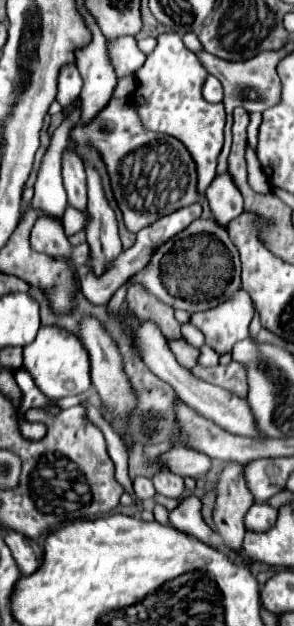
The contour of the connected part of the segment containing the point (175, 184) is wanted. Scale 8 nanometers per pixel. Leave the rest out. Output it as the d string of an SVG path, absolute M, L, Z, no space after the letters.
M113 98L91 126L75 126L71 140L79 146L91 144L103 154L117 204L131 232L139 232L159 218L203 200L197 190L197 164L183 142L169 134L147 130L135 106L125 98Z

